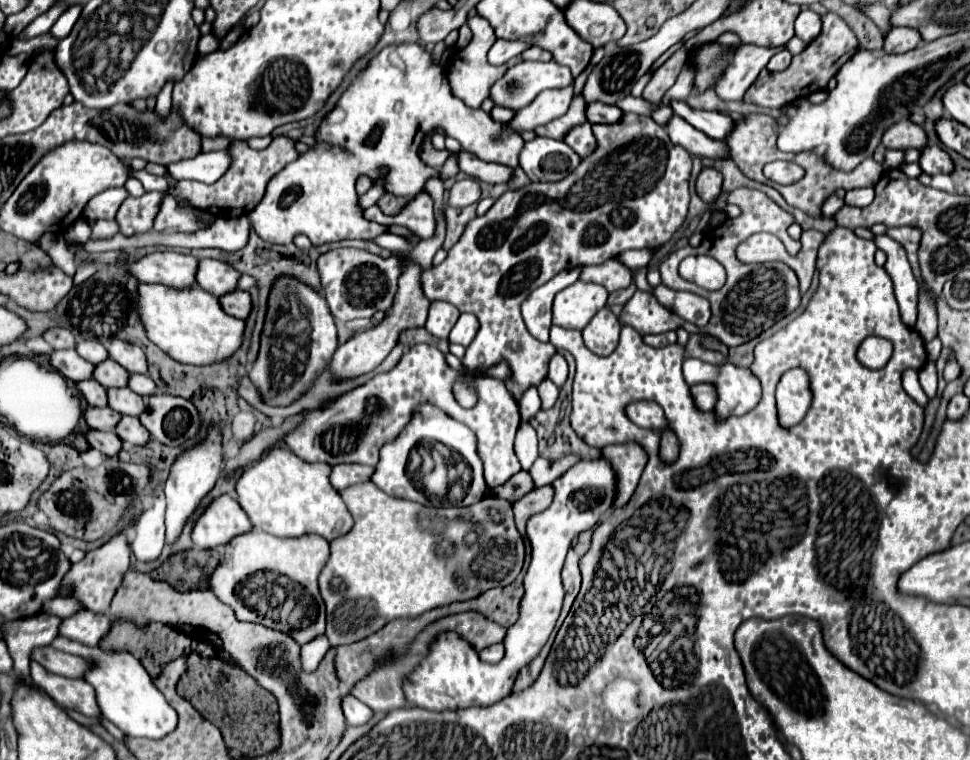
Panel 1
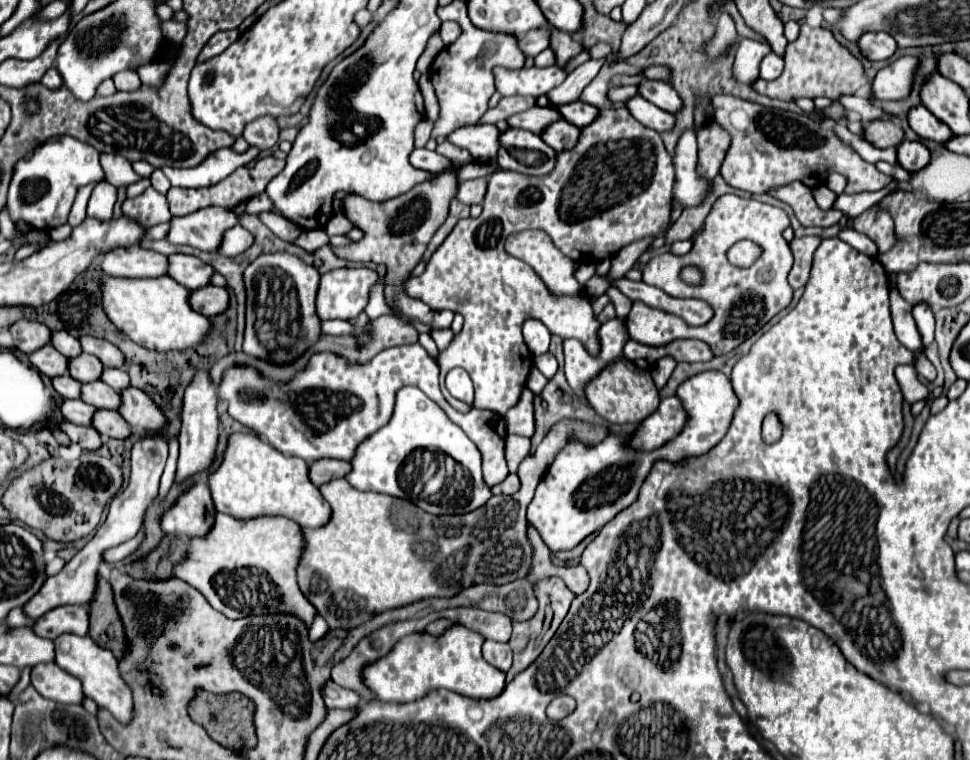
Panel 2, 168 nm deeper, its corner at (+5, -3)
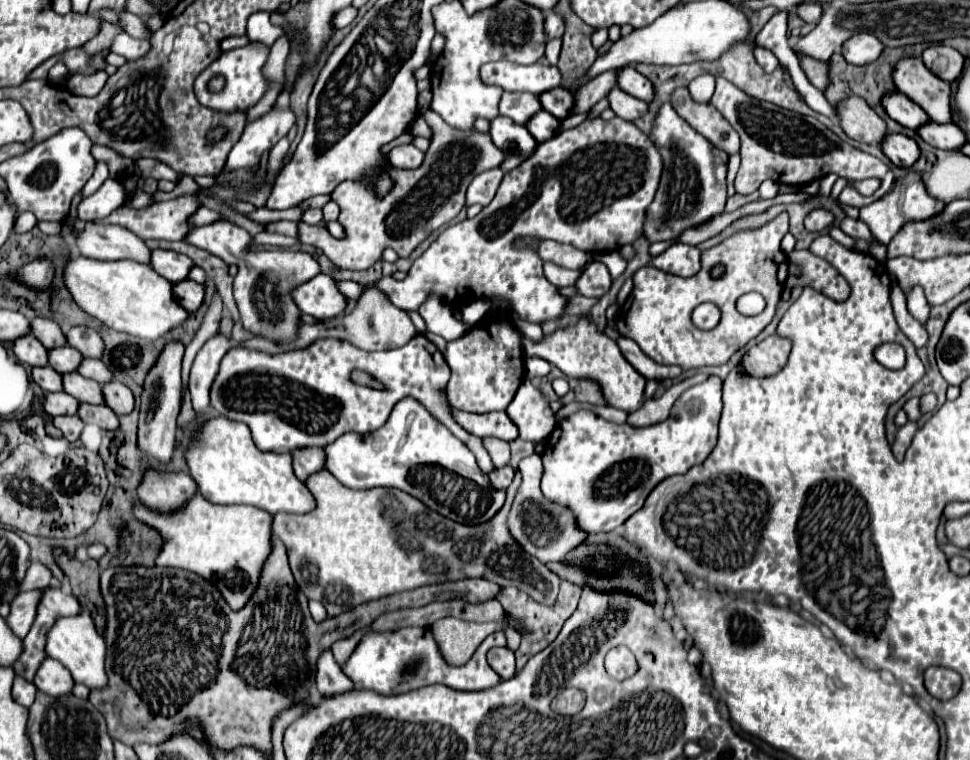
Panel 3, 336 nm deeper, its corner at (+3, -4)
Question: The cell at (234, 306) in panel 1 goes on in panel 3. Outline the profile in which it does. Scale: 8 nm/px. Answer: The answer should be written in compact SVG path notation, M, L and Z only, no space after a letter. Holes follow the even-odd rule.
M189 278L173 284L171 290L173 290L175 300L177 300L187 312L197 310L197 308L201 306L201 302L203 302L203 292L205 292L203 286L197 284L197 282L193 282L193 280L189 280Z

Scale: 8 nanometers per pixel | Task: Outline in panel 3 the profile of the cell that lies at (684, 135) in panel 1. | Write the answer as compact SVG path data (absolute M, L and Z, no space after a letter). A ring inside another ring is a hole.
M611 88L609 94L607 94L607 100L609 100L609 108L623 120L635 120L639 118L645 110L647 110L647 102L639 100L639 98L633 98L631 94L625 94L623 90L619 88Z

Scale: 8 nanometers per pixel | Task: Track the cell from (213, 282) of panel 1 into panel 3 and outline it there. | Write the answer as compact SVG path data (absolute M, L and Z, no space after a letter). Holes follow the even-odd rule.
M151 250L151 268L167 278L169 282L179 282L181 278L185 278L189 274L189 268L193 266L193 262L179 252L173 250Z

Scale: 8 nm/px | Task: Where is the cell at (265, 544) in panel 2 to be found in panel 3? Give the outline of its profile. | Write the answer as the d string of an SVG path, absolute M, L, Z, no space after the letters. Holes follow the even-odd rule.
M199 492L193 494L179 510L159 512L151 510L135 500L133 516L153 530L157 530L163 538L161 552L155 558L157 566L173 566L193 570L201 574L205 580L217 582L223 598L233 608L245 606L249 596L253 594L261 570L261 562L265 562L271 550L271 514L253 506L219 506L205 500Z

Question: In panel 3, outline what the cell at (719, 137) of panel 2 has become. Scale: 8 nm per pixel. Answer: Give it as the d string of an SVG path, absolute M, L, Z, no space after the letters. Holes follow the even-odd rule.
M677 88L671 94L671 106L691 128L703 134L709 142L715 142L717 148L729 154L739 152L739 134L711 104L695 102L687 88Z

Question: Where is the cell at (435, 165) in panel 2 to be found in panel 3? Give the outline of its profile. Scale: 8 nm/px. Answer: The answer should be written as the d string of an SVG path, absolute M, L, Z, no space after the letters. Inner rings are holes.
M403 144L403 146L395 146L389 152L389 162L397 168L415 168L421 166L423 162L423 152L417 150L413 144Z

